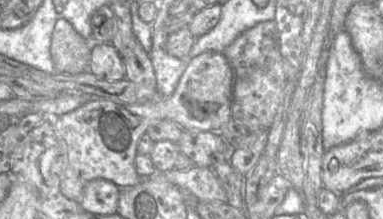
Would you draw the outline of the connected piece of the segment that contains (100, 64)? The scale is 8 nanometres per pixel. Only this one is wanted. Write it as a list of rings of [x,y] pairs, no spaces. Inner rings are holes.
[[[92,43],[89,71],[104,81],[125,78],[125,67],[118,51],[109,43]]]

